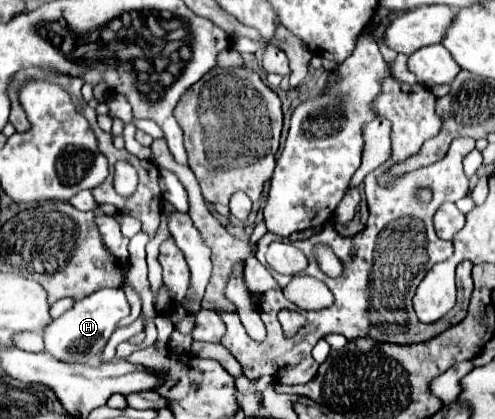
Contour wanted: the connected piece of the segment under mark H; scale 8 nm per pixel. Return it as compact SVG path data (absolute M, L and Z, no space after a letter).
M100 289L84 299L80 299L70 311L54 319L44 329L44 343L46 353L54 355L56 359L62 359L66 363L90 363L106 345L110 335L114 333L114 327L120 319L130 315L130 303L124 295L124 291L118 289Z

